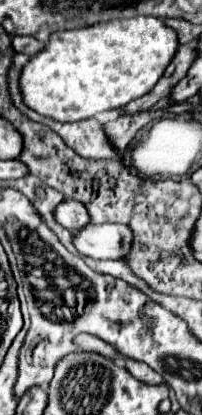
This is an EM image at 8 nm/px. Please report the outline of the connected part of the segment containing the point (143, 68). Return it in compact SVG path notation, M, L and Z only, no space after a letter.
M129 18L125 22L109 20L79 30L55 32L51 34L49 44L37 56L33 56L31 62L23 68L21 74L23 100L35 112L59 122L79 122L85 118L93 118L103 110L127 106L129 102L153 90L153 86L173 60L177 46L179 46L177 32L161 24L159 18Z

